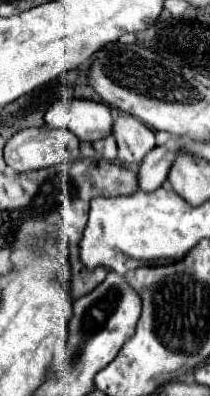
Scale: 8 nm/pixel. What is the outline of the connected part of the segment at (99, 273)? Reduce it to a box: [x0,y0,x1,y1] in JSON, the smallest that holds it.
[71,264,107,298]

